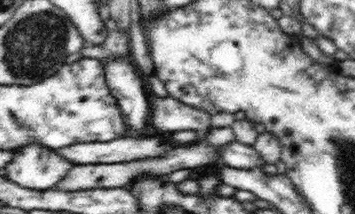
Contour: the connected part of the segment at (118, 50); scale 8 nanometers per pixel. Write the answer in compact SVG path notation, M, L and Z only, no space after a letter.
M113 30L110 31L104 43L100 45L85 45L80 49L83 58L96 59L98 61L106 62L107 60L122 60L123 58L131 56L131 48L129 42L129 35L125 31Z

